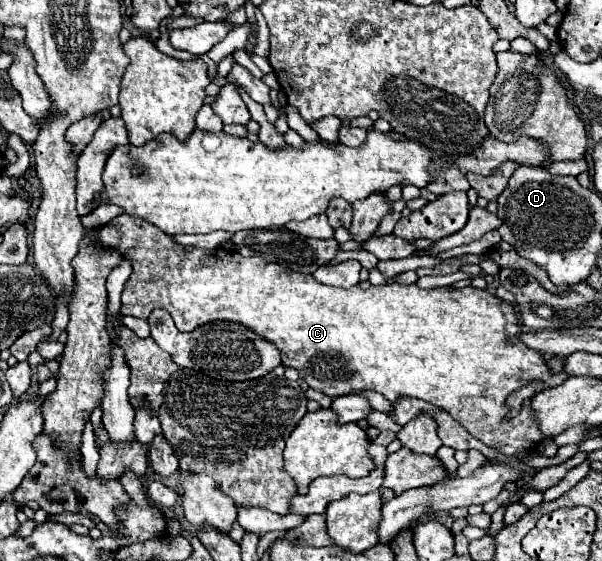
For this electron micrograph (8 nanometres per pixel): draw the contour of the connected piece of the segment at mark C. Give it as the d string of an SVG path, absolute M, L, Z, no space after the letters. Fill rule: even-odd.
M118 215L114 221L92 231L92 239L102 249L116 249L132 263L132 277L126 281L122 291L122 315L148 319L154 309L166 309L176 327L186 333L212 321L242 323L266 341L274 343L282 353L282 365L294 367L312 389L336 397L336 385L340 385L342 395L344 385L354 385L354 389L372 389L372 385L410 385L410 397L424 399L448 411L470 435L488 447L496 447L504 455L534 449L542 439L532 419L530 401L524 403L514 423L504 423L508 413L506 395L534 379L542 379L542 389L546 389L560 385L568 377L566 373L552 375L546 367L544 355L526 349L524 343L516 339L520 325L514 307L484 289L420 289L416 283L386 283L370 289L362 289L358 285L350 289L330 287L318 283L312 275L290 271L278 263L268 263L258 257L242 257L240 253L226 251L224 247L210 251L186 251L172 235L166 235L152 223L130 215ZM410 355L424 355L424 361Z

